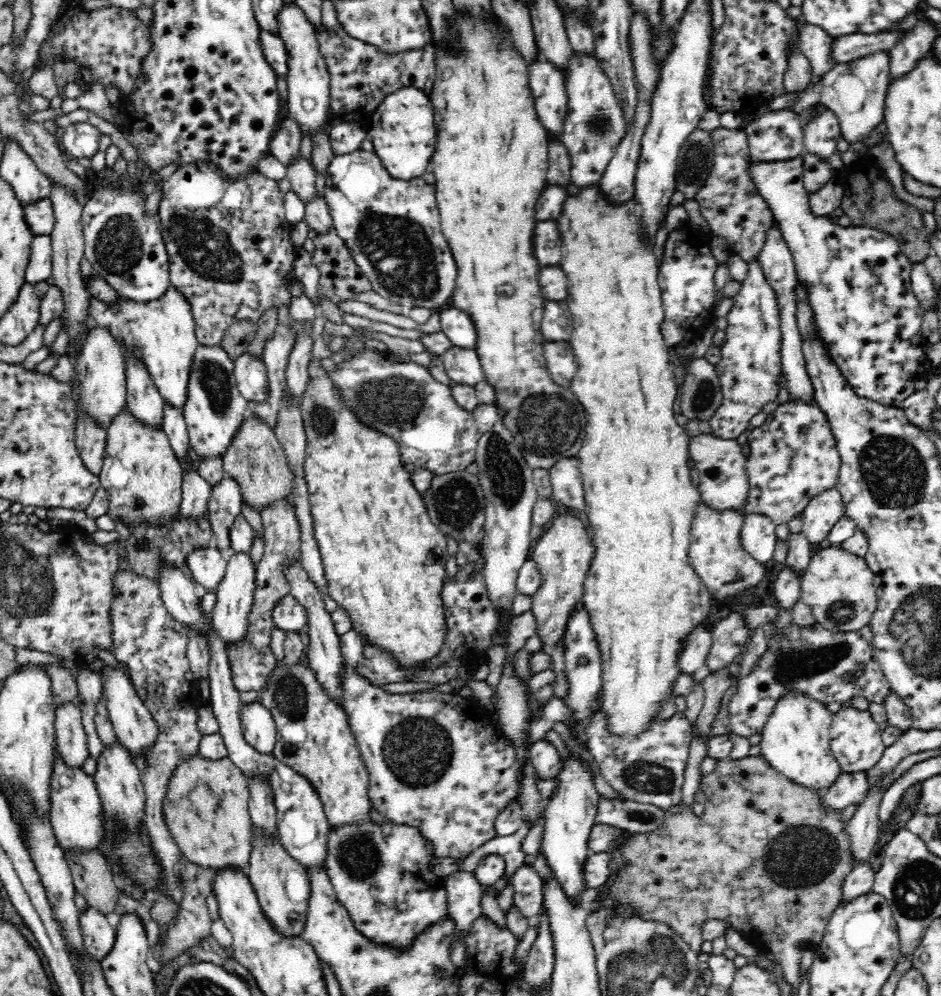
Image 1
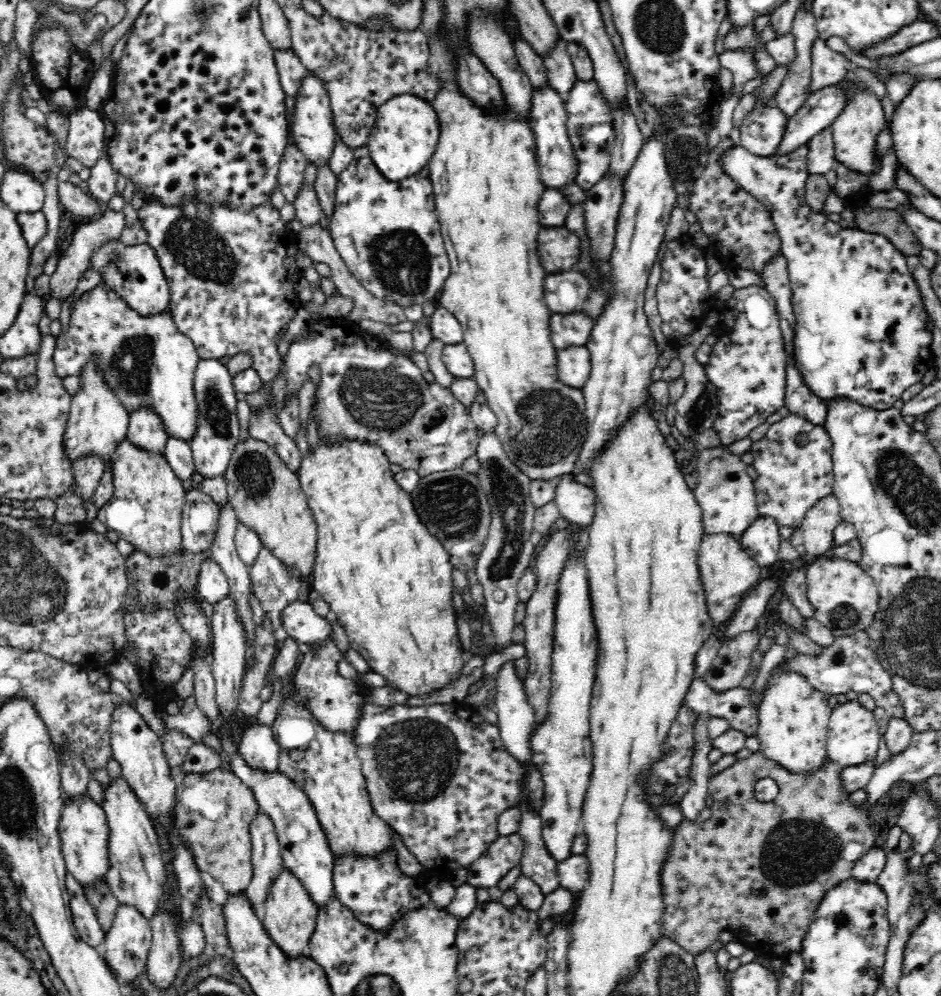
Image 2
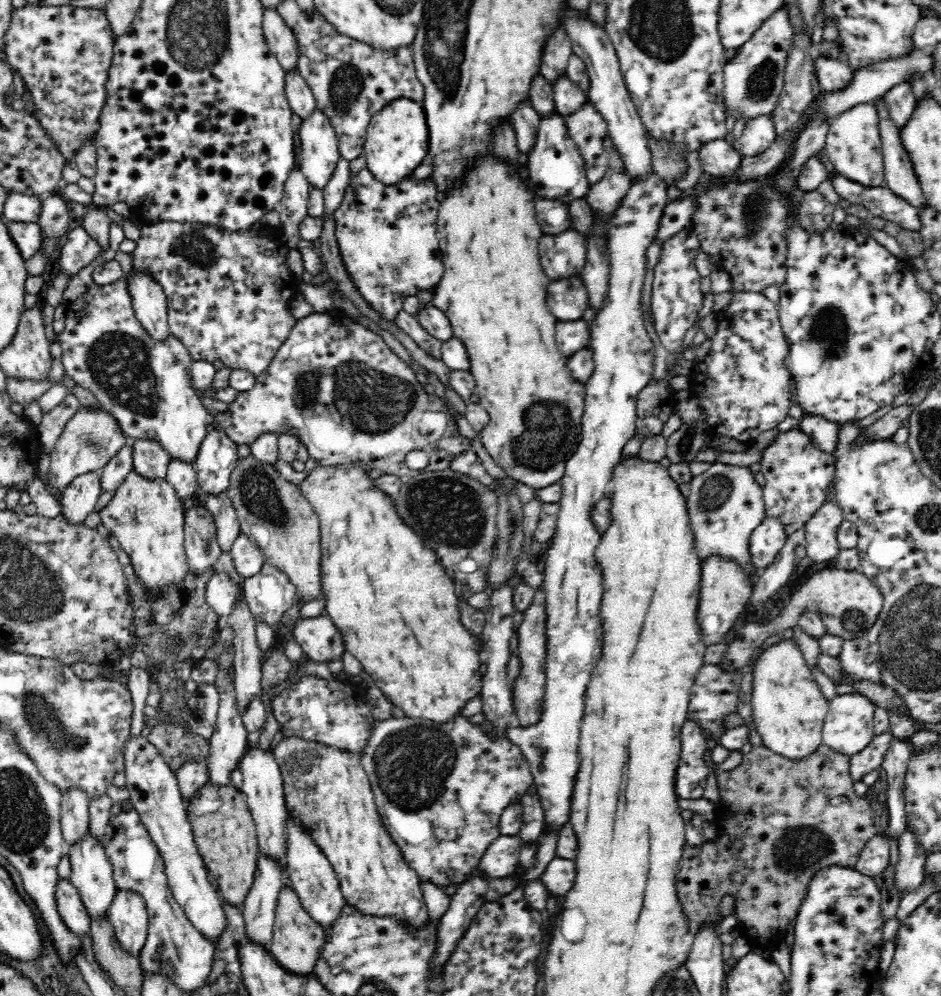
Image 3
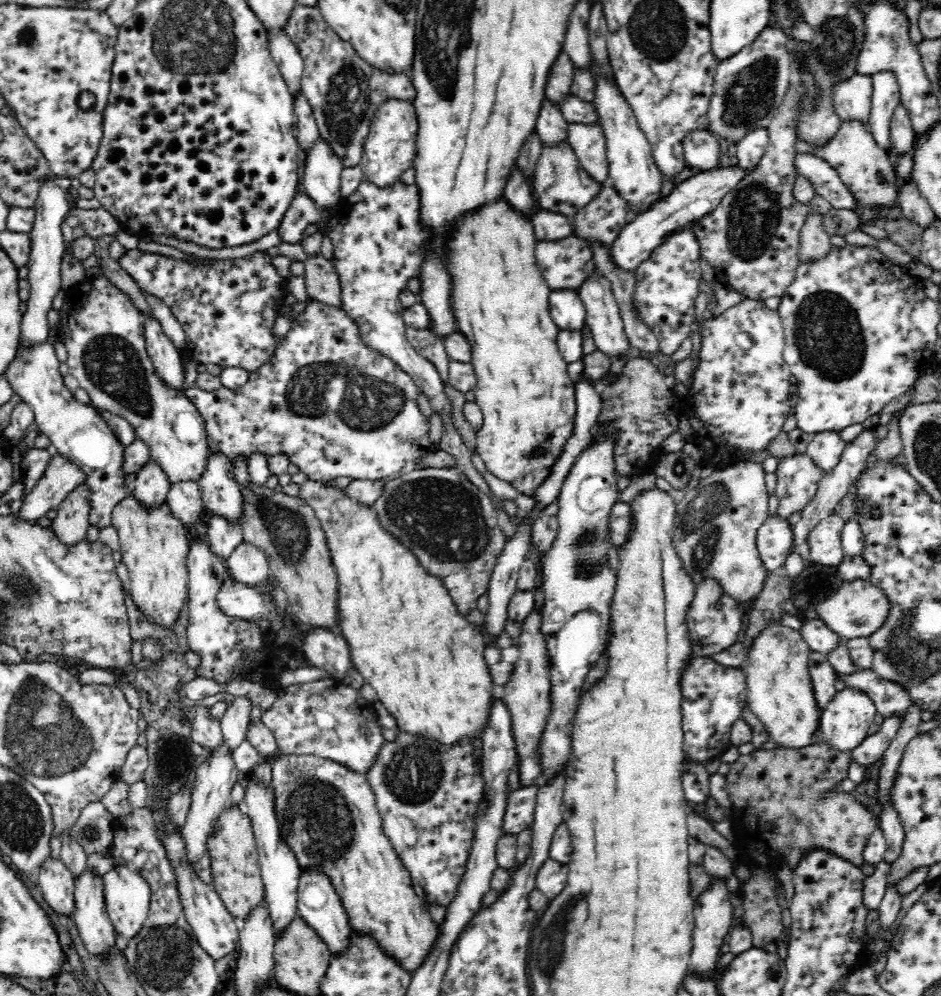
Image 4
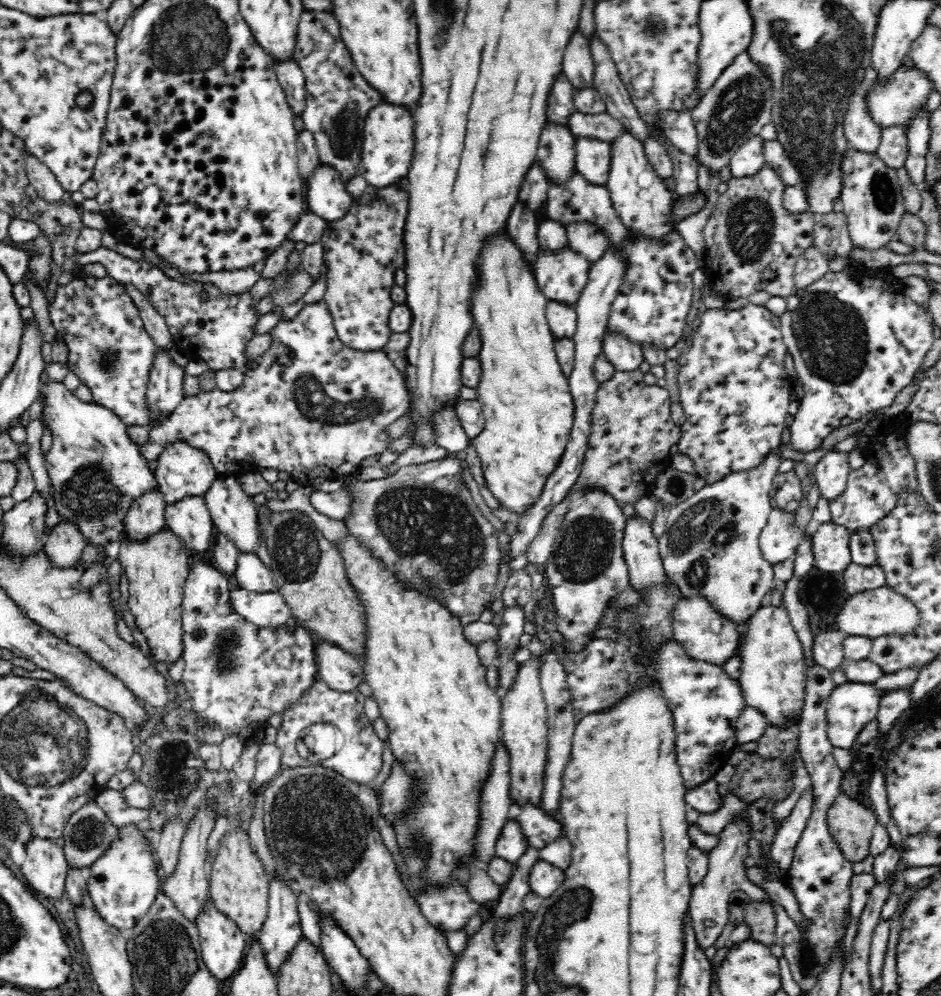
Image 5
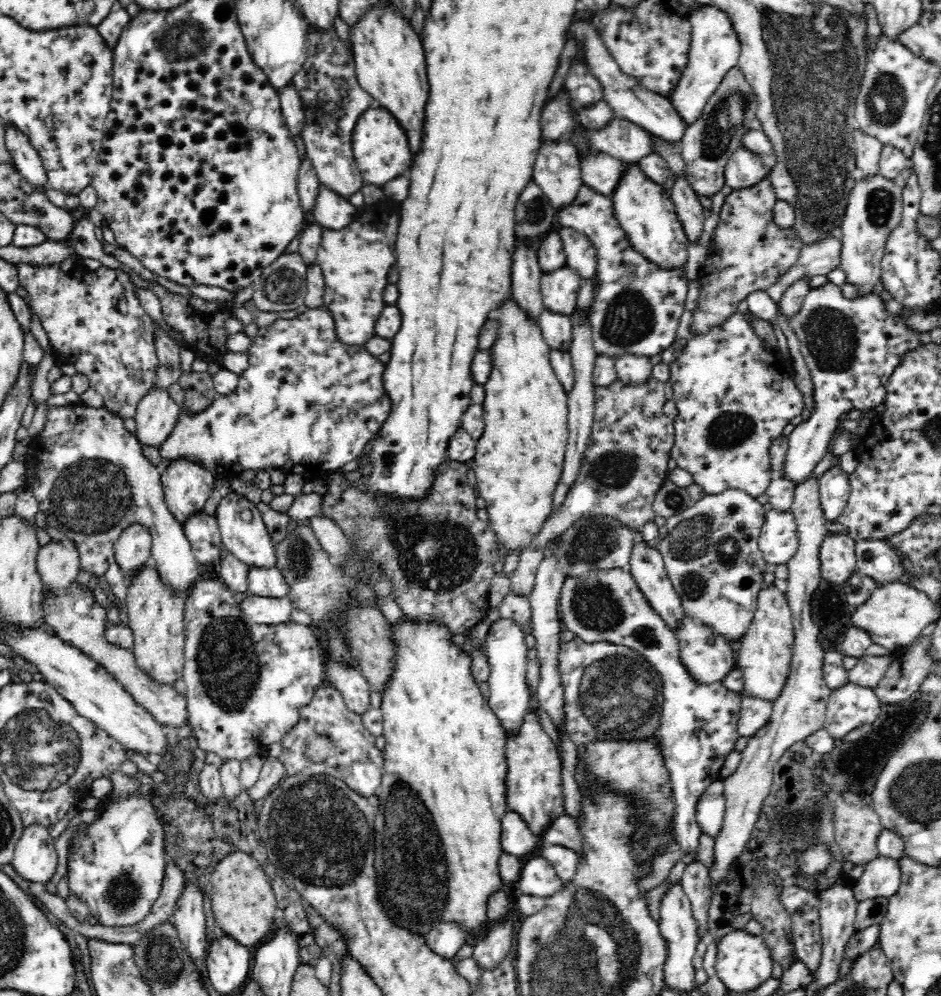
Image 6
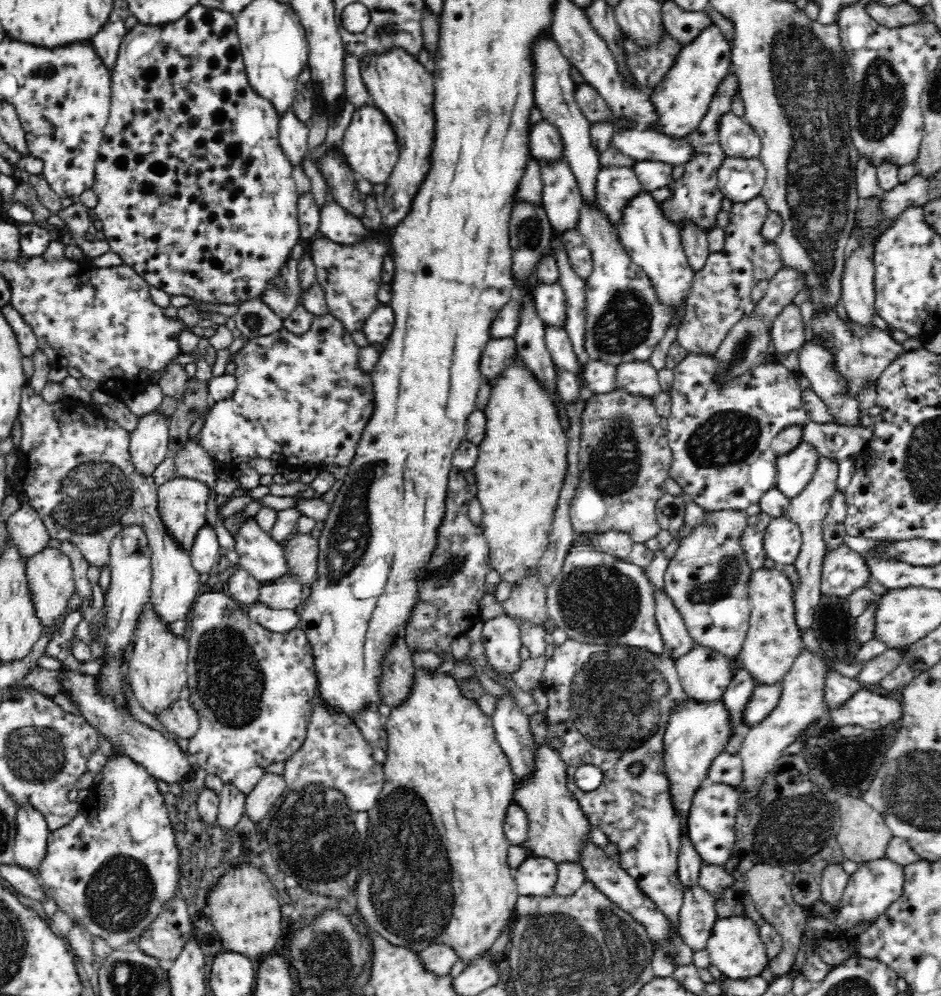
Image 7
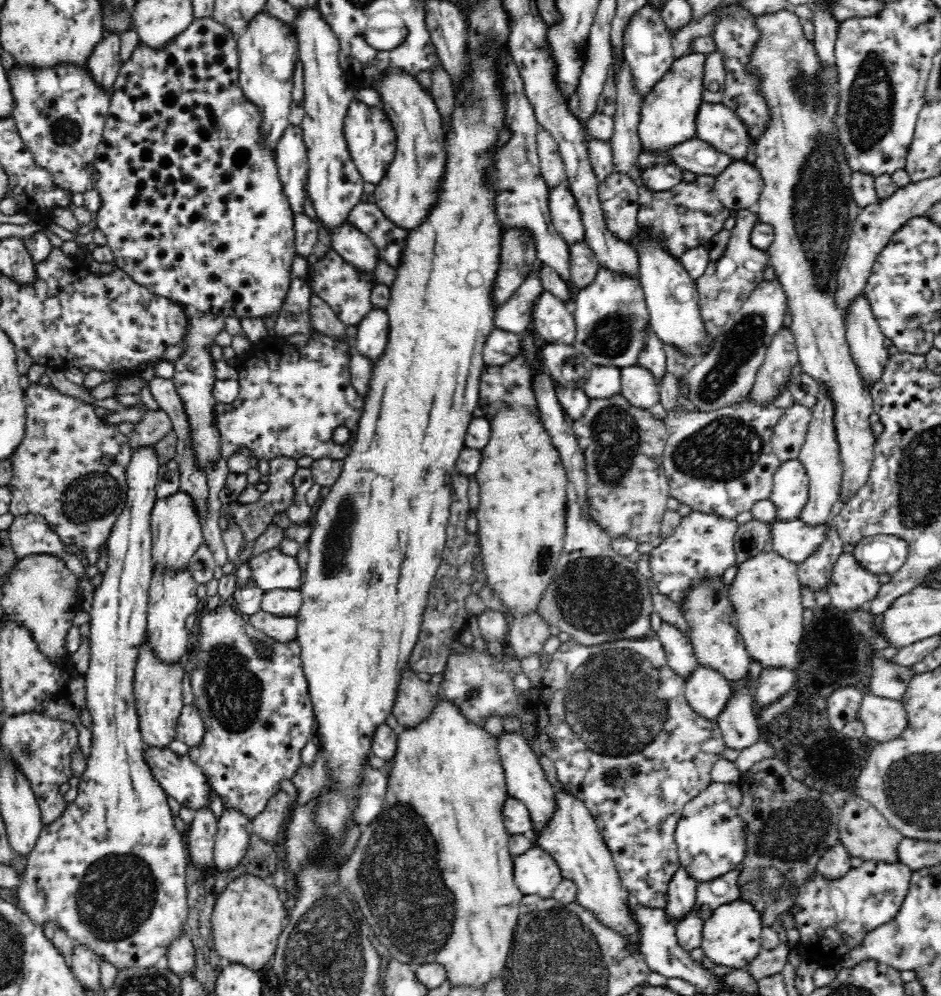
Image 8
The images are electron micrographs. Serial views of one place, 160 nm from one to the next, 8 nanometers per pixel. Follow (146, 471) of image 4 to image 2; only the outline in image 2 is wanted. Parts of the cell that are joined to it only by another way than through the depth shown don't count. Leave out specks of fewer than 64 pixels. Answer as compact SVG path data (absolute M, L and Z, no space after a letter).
M146 407L129 414L127 438L134 446L158 455L165 454L165 446L169 439L162 427L160 416Z

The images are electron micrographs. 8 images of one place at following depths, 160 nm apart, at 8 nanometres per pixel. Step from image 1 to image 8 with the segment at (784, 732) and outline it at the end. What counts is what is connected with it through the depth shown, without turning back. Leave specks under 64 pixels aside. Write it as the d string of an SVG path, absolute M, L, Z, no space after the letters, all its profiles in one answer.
M774 549L758 552L738 564L728 588L728 601L734 609L730 621L738 629L746 650L753 660L776 668L798 666L798 644L804 630L804 606L797 577L797 563L780 556Z

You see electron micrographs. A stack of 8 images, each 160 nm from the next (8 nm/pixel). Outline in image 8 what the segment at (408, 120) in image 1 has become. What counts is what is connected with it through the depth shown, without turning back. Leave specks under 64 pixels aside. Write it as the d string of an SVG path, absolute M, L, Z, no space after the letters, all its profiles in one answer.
M352 98L344 121L347 147L364 182L377 185L384 178L397 149L395 128L388 115L380 107L369 106Z

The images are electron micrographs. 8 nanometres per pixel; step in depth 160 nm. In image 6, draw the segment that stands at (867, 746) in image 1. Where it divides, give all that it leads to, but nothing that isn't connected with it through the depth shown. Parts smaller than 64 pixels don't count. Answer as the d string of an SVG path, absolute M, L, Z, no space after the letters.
M848 683L838 690L831 690L825 729L832 739L843 739L854 728L873 725L880 717L881 706L874 689Z

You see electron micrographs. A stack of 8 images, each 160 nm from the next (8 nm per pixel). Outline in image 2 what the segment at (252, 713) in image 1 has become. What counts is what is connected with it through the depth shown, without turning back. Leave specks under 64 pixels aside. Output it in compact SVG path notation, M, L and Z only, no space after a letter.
M254 720L247 723L241 734L238 746L244 765L262 773L278 771L280 750L272 729L259 726Z

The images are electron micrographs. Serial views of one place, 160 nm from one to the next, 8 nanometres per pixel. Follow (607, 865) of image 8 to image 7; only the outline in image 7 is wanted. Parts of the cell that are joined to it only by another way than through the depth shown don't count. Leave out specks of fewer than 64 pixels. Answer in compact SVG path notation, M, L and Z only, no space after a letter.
M548 745L544 746L536 750L535 771L517 787L513 800L528 815L529 831L521 845L535 856L552 859L556 864L576 863L583 870L581 858L585 846L592 843L592 823L567 786L567 776L566 763L561 760L559 753Z

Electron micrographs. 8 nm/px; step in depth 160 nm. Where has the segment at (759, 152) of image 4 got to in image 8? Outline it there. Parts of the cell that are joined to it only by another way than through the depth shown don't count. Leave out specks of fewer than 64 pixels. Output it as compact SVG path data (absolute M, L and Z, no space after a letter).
M746 160L734 161L721 172L714 183L714 192L726 209L754 209L762 190L762 177L755 165Z

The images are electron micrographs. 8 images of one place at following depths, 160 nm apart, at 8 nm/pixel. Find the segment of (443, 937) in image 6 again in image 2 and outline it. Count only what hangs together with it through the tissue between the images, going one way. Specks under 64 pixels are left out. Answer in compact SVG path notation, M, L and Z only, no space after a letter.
M463 703L432 704L414 706L414 708L403 704L396 704L391 708L365 704L362 708L362 718L360 718L354 733L353 743L357 747L357 754L361 761L361 769L365 776L374 813L400 836L404 846L422 865L423 870L434 870L439 875L451 873L461 868L468 869L475 860L478 860L488 850L490 844L500 837L497 829L498 816L520 804L525 796L524 780L533 768L530 762L520 762L506 750L498 727L489 724L484 717L478 714L477 710L469 709Z

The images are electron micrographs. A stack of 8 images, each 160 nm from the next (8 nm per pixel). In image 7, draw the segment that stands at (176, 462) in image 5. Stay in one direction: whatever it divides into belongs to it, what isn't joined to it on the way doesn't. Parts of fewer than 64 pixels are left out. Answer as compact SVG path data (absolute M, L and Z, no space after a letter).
M172 478L164 486L157 488L158 515L164 523L164 529L170 537L176 539L176 543L184 549L191 551L196 535L207 524L206 502L208 502L208 486L204 482L191 480L190 478Z

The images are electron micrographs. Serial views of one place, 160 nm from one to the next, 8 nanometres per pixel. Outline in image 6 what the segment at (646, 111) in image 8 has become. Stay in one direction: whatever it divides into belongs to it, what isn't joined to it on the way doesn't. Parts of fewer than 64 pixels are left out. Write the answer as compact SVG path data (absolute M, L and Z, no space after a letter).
M703 5L699 11L691 11L690 50L688 52L688 64L672 88L672 92L666 96L676 113L684 119L686 126L695 123L702 114L709 98L716 92L725 74L730 69L738 66L740 54L740 41L732 28L728 15L712 5Z

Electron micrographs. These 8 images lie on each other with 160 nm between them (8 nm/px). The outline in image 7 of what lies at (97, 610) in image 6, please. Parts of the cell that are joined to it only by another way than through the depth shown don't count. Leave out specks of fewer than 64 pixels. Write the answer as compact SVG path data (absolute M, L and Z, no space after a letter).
M178 700L172 708L158 716L158 722L180 739L194 738L199 726L198 714L189 700Z

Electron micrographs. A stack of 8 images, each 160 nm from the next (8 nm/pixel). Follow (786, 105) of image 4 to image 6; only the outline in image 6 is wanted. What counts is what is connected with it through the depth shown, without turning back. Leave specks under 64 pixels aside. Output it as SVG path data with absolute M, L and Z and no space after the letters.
M768 179L753 187L733 190L726 196L708 260L697 279L699 296L689 323L692 338L718 328L729 316L737 313L738 304L746 300L750 292L766 290L797 262L805 245L794 228L781 230L773 222L776 202Z

